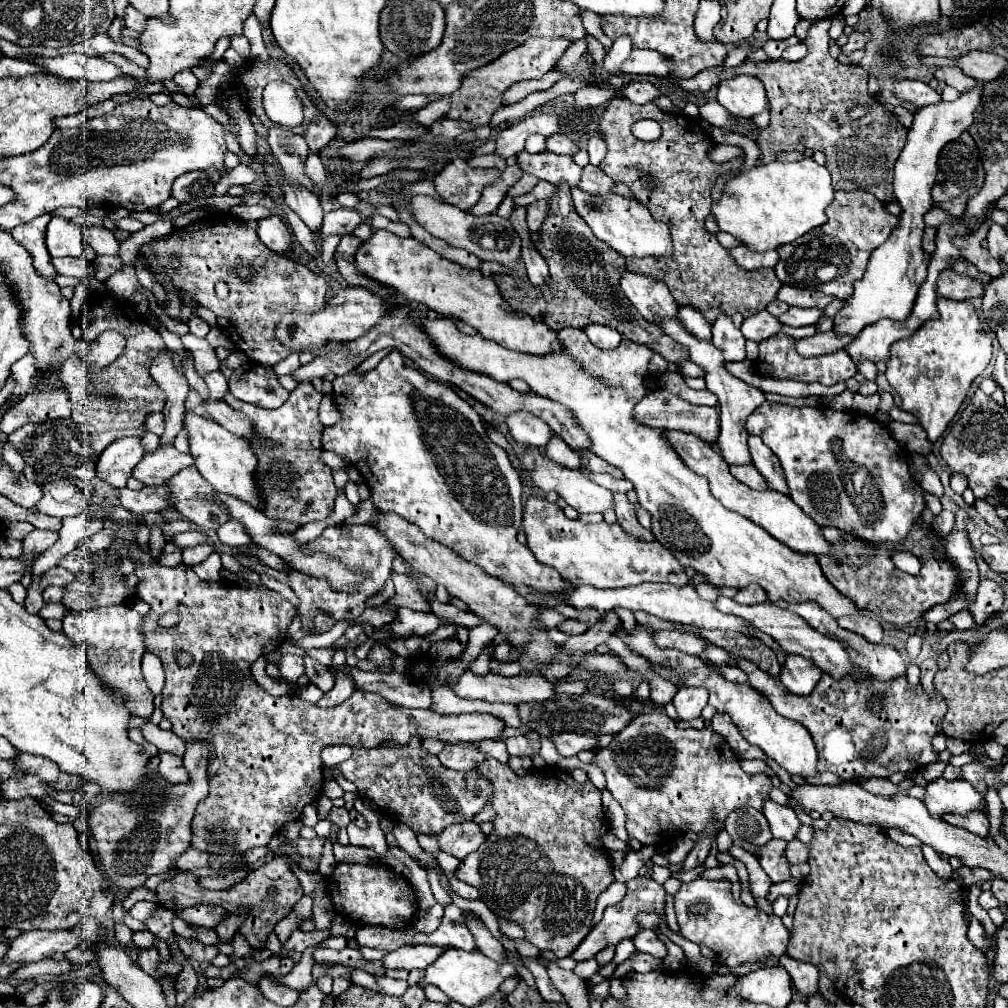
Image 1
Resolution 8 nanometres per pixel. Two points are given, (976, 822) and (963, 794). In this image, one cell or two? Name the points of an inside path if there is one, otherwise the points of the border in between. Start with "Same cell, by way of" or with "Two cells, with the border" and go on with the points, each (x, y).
Two cells, with the border (942, 817), (946, 814), (968, 815), (972, 812), (981, 812), (988, 816)

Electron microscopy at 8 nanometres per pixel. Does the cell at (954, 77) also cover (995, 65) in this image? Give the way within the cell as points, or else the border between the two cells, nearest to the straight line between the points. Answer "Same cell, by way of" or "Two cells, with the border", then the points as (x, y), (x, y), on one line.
Two cells, with the border (957, 66), (961, 71), (963, 71), (963, 73), (966, 73), (966, 76), (972, 77), (972, 80), (977, 80), (978, 82)

